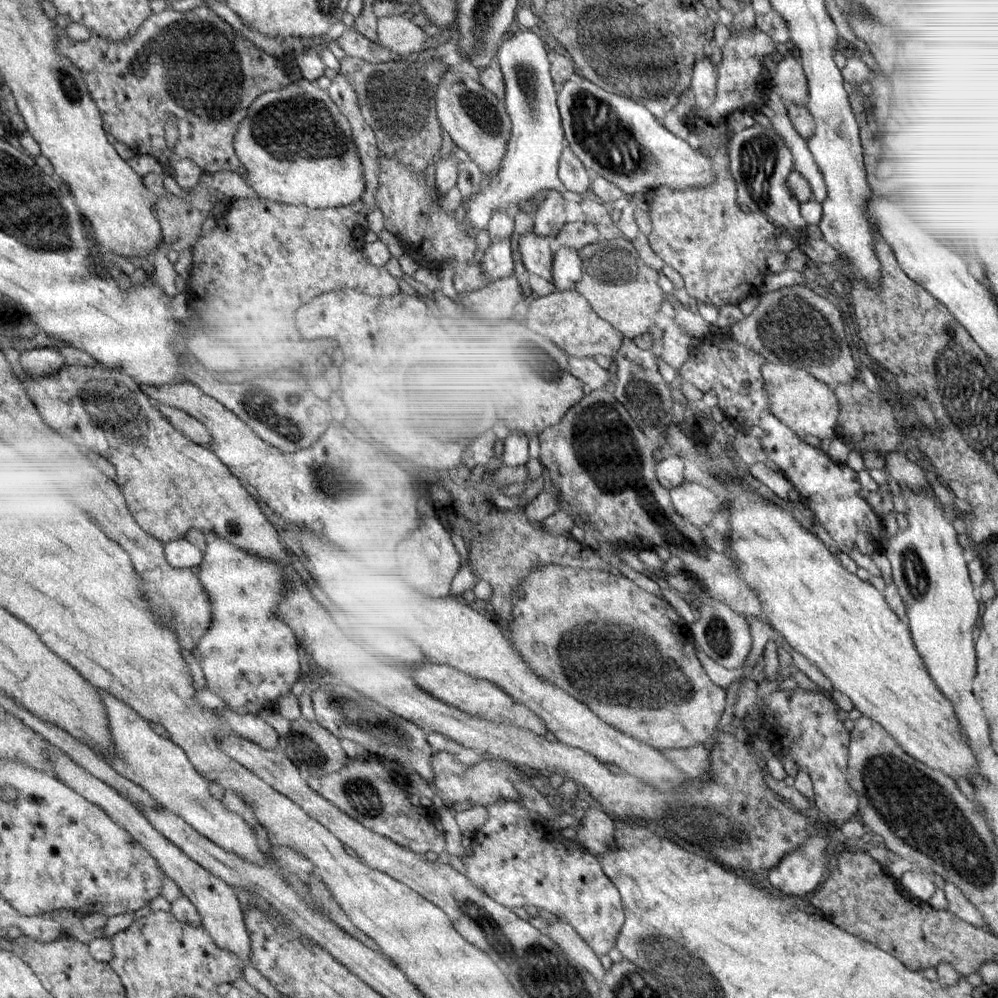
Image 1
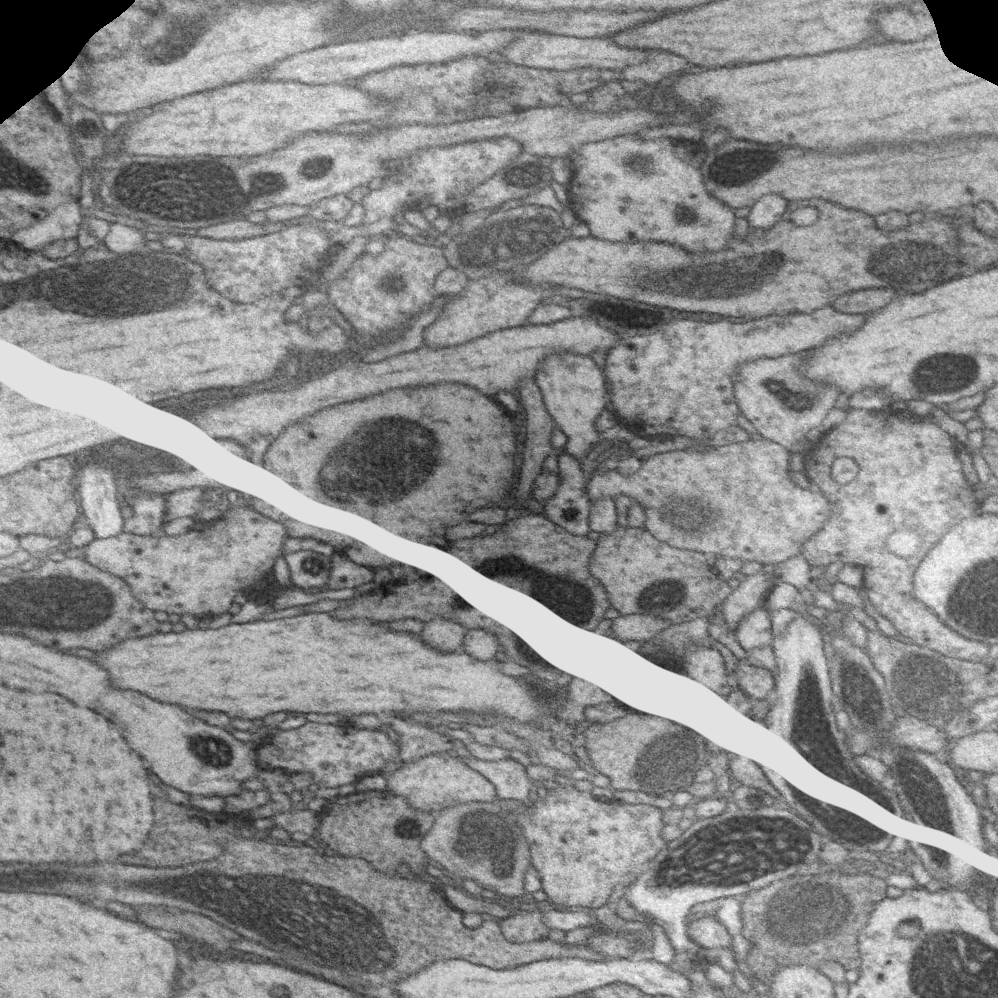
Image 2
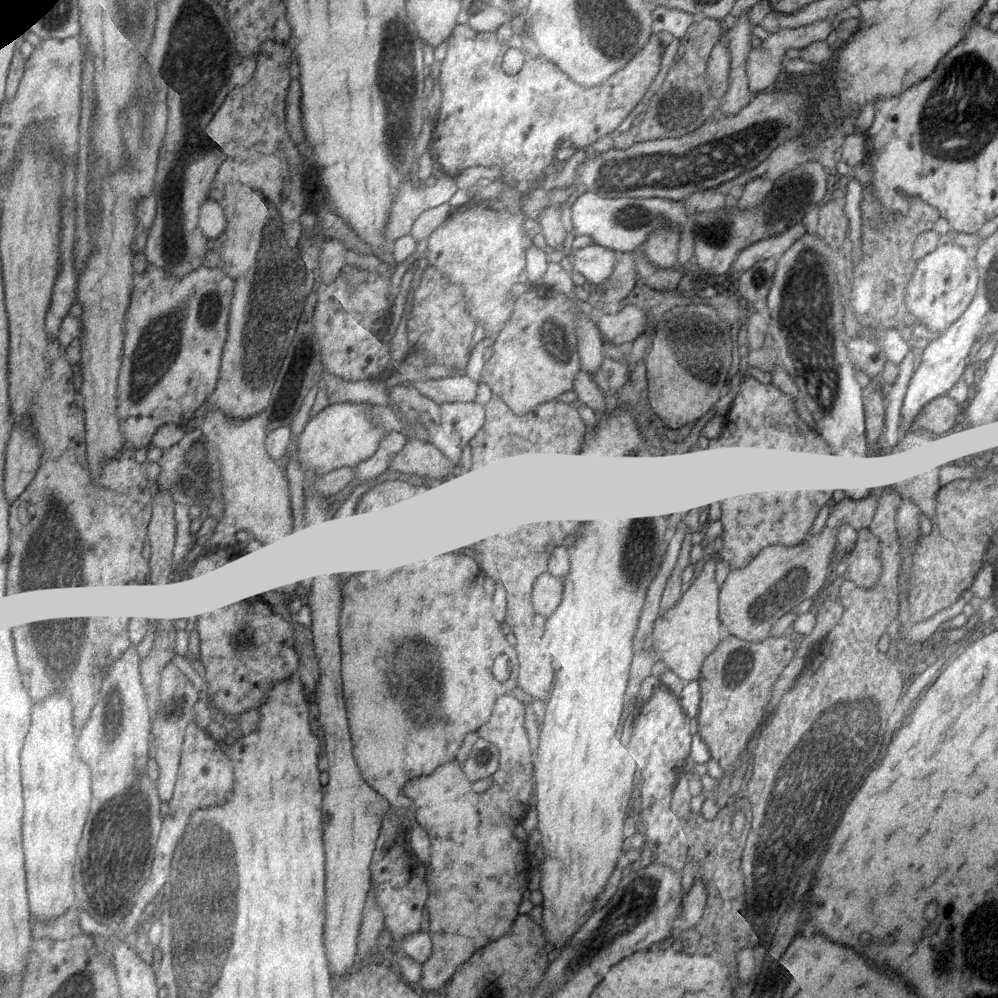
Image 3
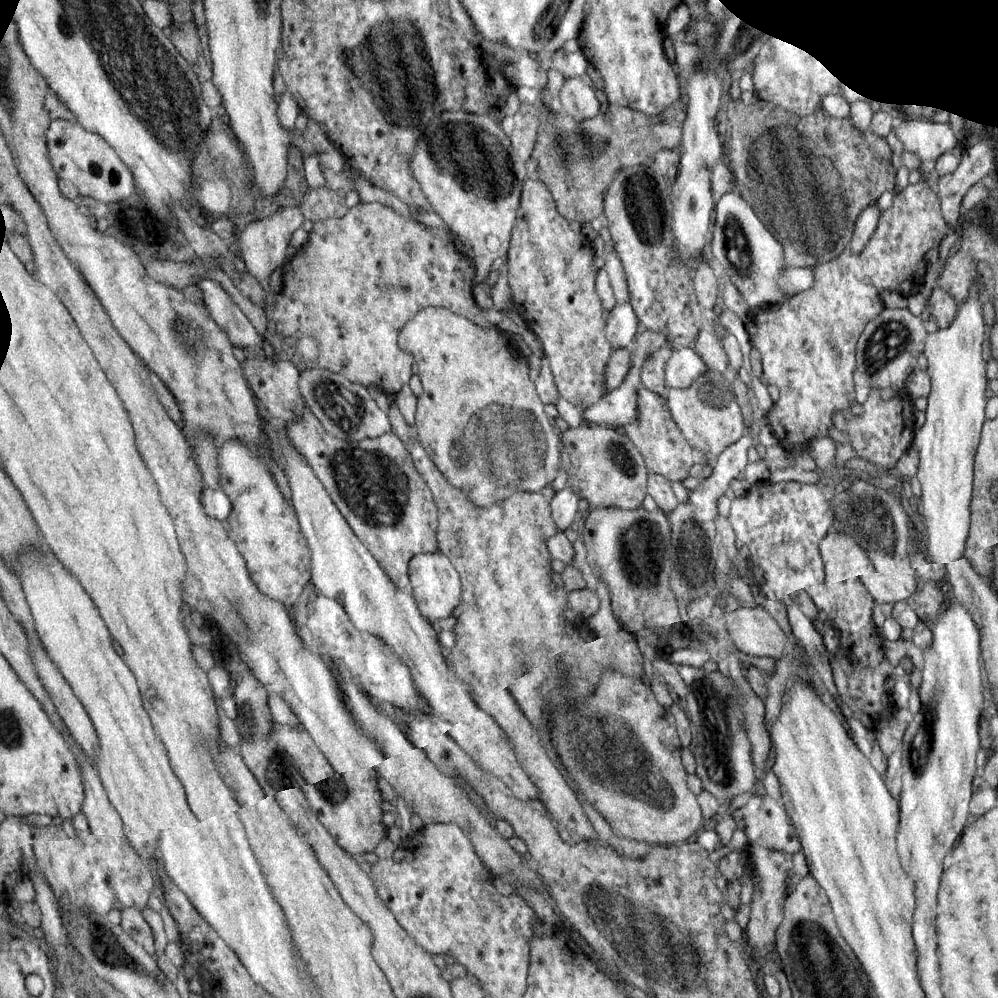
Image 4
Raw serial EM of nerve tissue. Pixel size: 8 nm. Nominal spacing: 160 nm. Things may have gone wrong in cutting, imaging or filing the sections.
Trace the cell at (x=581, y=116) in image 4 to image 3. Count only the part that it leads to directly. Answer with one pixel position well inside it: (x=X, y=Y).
(x=764, y=64)

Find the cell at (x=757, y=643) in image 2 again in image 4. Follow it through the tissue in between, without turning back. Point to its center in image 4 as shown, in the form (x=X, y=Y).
(x=622, y=326)

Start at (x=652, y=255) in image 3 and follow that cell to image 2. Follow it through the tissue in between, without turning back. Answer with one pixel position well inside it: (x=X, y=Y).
(x=756, y=683)

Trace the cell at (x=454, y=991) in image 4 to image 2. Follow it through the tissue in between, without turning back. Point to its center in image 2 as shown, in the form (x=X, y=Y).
(x=242, y=229)

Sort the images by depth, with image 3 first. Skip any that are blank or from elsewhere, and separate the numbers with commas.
3, 2, 1, 4

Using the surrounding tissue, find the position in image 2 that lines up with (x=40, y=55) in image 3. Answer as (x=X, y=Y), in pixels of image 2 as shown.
(x=910, y=0)

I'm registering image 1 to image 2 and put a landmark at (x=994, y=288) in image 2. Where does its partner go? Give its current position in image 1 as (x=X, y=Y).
(x=78, y=336)

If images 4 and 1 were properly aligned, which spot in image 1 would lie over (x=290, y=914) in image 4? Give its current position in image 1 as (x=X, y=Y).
(x=380, y=931)

